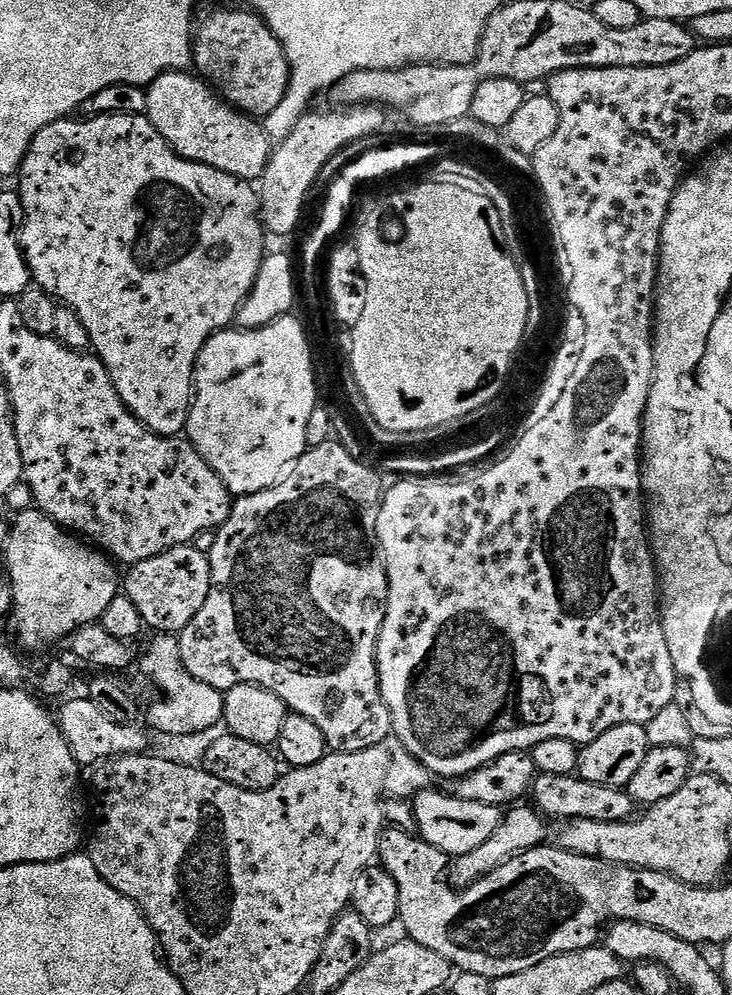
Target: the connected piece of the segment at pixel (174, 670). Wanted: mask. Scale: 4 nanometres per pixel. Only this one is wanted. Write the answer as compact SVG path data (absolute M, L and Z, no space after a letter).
M156 634L151 638L153 640L149 642L148 649L145 652L143 649L138 668L156 683L157 690L162 694L146 710L146 716L148 712L148 720L155 729L153 731L168 735L194 734L223 721L225 695L216 687L206 686L206 682L198 682L198 678L186 670L179 639L172 634Z

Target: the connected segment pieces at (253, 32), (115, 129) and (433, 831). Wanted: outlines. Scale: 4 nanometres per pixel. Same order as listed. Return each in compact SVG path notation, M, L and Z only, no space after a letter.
M220 8L201 24L199 21L192 42L192 64L233 108L253 118L263 118L286 94L288 59L268 23L255 12L241 8Z
M112 112L108 116L89 115L88 120L65 118L46 126L32 140L24 164L18 173L18 191L24 207L22 246L35 287L46 290L57 301L73 308L82 325L89 331L91 347L106 366L122 402L151 432L173 436L185 431L188 411L192 409L196 359L204 343L215 332L223 332L237 319L244 301L251 295L258 278L259 268L266 255L264 236L266 229L260 219L260 198L257 189L247 180L226 174L217 168L199 164L179 156L154 130L147 115Z
M425 790L415 793L411 801L412 812L416 815L416 828L421 840L430 846L442 850L449 858L465 856L470 850L478 850L482 842L486 842L498 830L502 819L502 812L495 804L463 800L461 796L444 792Z

